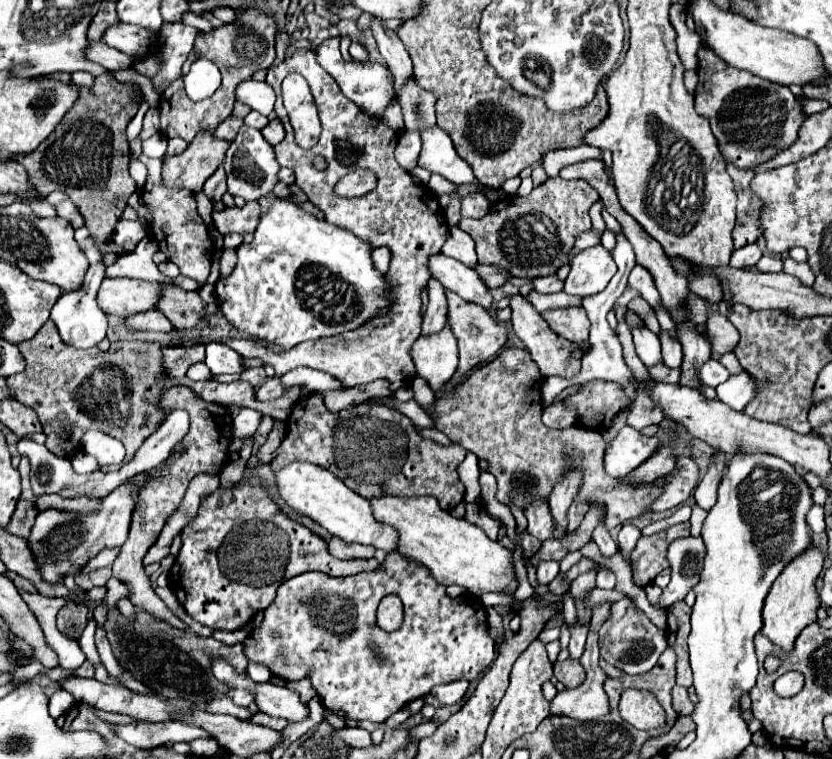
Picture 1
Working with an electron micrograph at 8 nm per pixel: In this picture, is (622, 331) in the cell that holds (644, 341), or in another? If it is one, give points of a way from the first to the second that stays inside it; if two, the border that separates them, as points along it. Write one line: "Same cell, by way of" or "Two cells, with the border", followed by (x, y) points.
Two cells, with the border (630, 327), (637, 356), (643, 361), (644, 367), (647, 367)

